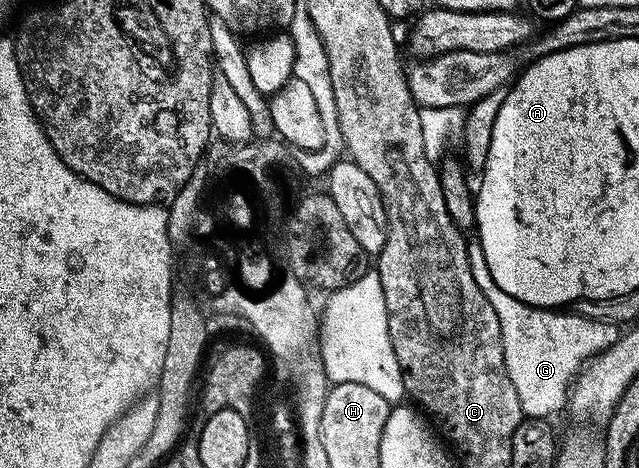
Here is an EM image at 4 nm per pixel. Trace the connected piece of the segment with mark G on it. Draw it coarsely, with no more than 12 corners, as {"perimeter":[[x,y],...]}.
{"perimeter":[[468,264],[500,319],[519,411],[551,417],[581,371],[576,315],[534,308]]}

